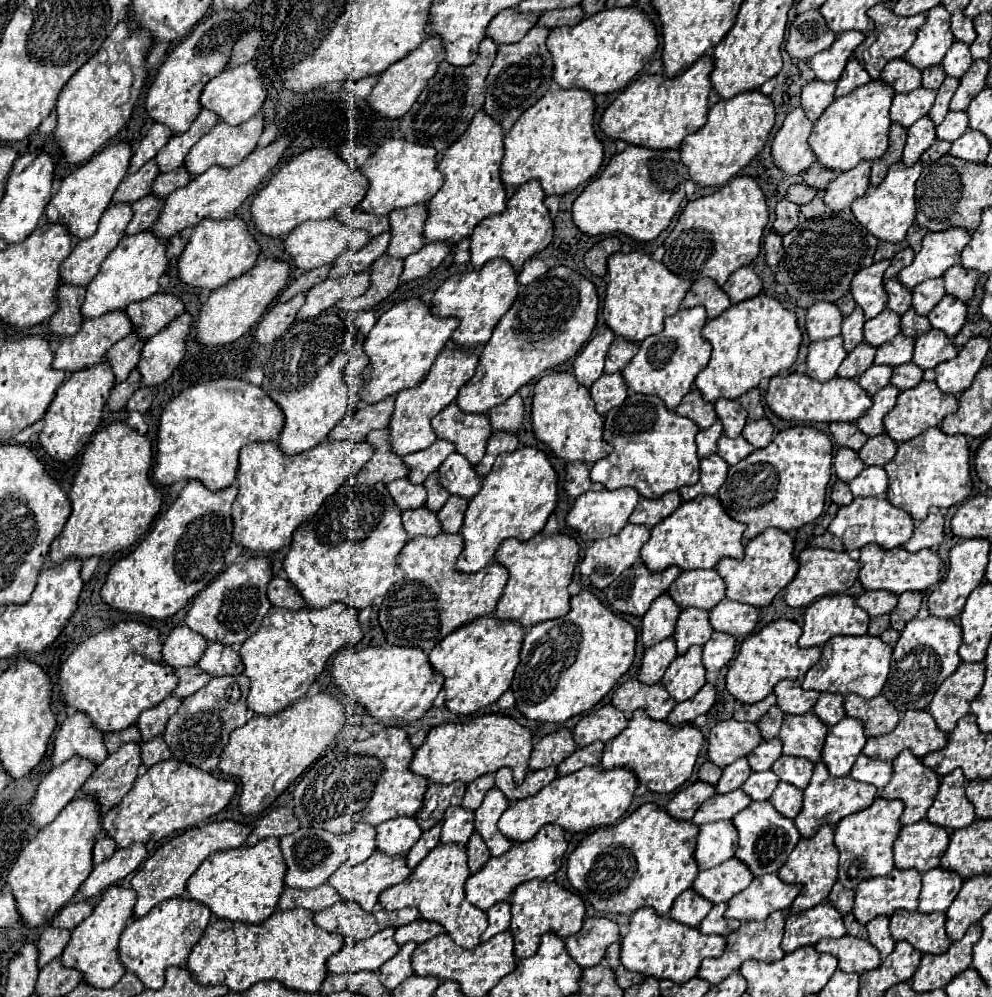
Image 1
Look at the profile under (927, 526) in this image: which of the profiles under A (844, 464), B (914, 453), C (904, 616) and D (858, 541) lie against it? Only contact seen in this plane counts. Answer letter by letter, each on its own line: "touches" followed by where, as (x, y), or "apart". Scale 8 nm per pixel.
A: apart
B: touches (927, 513)
C: apart
D: touches (910, 536)

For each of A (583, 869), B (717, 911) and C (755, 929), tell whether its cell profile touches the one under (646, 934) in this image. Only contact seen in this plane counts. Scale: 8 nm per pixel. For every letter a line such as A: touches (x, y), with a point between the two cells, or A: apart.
A: touches (651, 908)
B: touches (709, 934)
C: touches (712, 957)

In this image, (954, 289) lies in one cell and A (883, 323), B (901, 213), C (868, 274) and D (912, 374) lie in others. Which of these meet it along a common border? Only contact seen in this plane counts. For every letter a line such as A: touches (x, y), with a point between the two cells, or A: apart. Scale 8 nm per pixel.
A: apart
B: apart
C: apart
D: apart

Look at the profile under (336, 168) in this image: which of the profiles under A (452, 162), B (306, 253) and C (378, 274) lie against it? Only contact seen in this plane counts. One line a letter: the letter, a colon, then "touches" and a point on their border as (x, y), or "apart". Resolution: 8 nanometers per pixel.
A: apart
B: touches (305, 221)
C: apart

